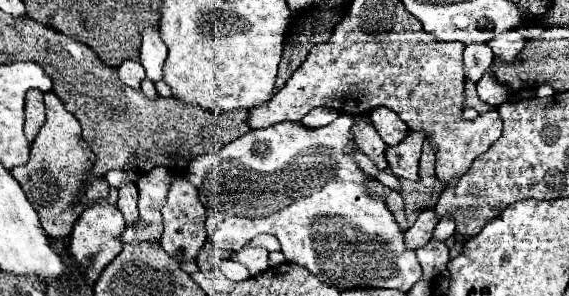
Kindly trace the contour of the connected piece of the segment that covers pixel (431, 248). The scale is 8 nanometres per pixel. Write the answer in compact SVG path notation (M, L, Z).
M430 240L426 246L416 250L416 256L422 264L426 280L432 280L434 276L438 276L446 268L446 264L450 260L448 252L450 252L448 244L440 242L440 240Z

